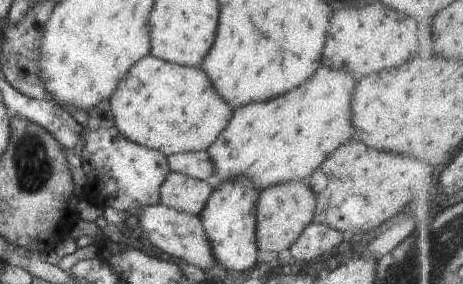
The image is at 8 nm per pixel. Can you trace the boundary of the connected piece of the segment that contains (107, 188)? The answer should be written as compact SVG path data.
M114 124L96 129L82 126L82 135L84 145L79 156L86 178L84 192L93 205L102 210L106 206L112 206L119 212L128 210L133 213L160 202L159 185L170 171L164 154L122 137Z

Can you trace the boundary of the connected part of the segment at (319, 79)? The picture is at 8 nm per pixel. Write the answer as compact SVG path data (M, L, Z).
M319 66L301 86L263 102L252 102L233 110L229 124L206 148L214 172L213 185L246 176L259 191L266 186L301 180L311 174L327 154L353 136L349 122L349 100L355 80L341 70Z

